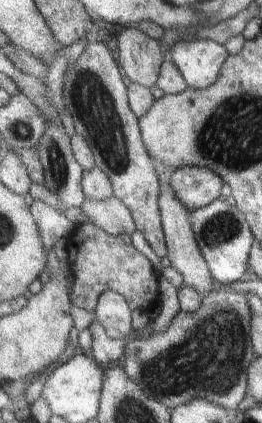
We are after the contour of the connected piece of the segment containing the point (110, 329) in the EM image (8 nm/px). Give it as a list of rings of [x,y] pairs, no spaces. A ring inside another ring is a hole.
[[[116,291],[102,294],[96,311],[96,322],[100,323],[114,340],[122,341],[134,332],[129,302]]]

